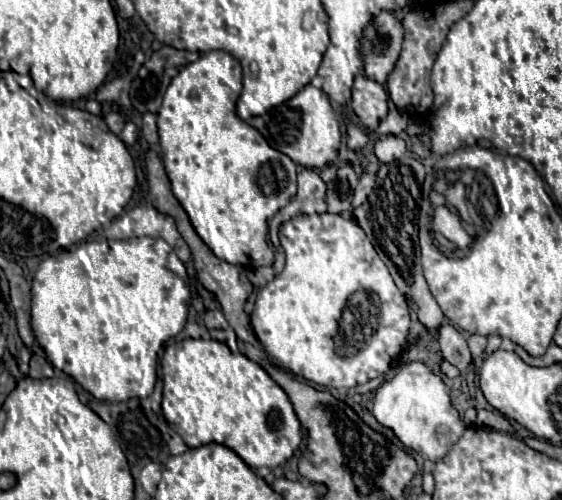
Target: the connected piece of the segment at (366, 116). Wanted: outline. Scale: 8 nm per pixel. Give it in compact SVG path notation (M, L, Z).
M364 74L356 76L350 108L358 114L362 126L374 130L376 128L376 106L378 106L378 122L388 114L388 92L382 84L366 78Z

